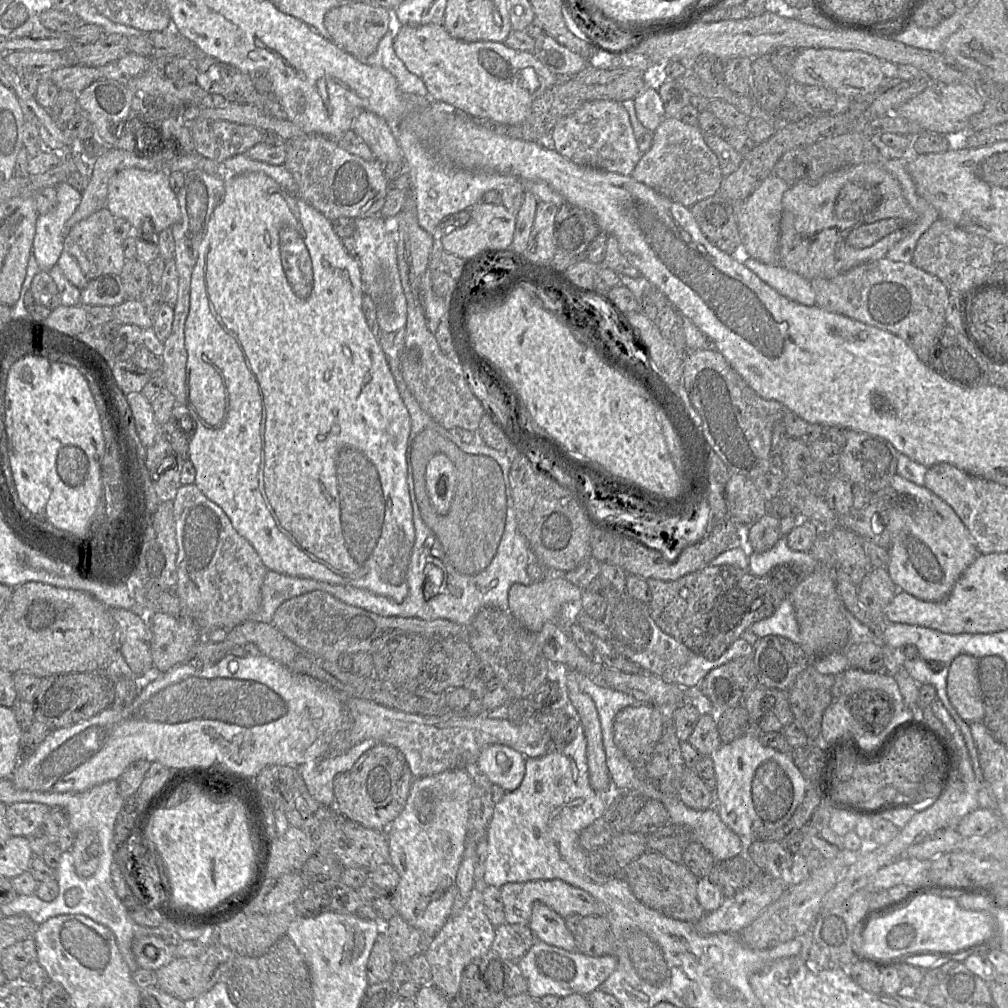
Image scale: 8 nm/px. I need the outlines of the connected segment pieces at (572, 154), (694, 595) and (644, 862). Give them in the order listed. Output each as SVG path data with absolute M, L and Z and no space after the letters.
M596 100L585 103L574 113L561 119L550 133L553 149L578 165L631 176L639 162L640 152L629 115L621 103Z
M793 563L779 564L761 577L731 565L706 565L674 581L648 579L651 591L648 609L663 632L714 661L741 638L745 630L770 617L800 580L801 568Z
M647 851L625 866L624 871L635 897L649 908L672 919L691 924L697 923L707 914L698 901L699 879L683 863L674 863L662 853Z

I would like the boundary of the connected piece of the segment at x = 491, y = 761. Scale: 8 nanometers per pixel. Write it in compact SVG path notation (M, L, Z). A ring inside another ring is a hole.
M501 744L485 748L476 762L476 770L506 792L517 789L525 774L525 761L528 757Z

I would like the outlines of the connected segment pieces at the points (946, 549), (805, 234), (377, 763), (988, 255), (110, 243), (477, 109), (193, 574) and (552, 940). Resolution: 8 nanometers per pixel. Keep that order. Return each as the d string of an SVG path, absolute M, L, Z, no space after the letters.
M897 474L891 478L889 487L892 497L878 514L891 537L886 570L895 585L904 592L923 601L942 601L965 570L979 555L985 554L978 552L974 539L955 511L926 487L918 486Z
M861 163L836 170L817 182L798 182L790 186L782 199L782 214L779 234L779 264L812 281L817 278L833 278L855 266L885 257L886 253L900 240L907 236L917 221L917 214L905 200L899 181L880 164Z
M378 743L364 752L347 771L336 775L333 779L334 807L348 820L366 828L383 830L400 815L406 804L413 777L403 754L390 745Z
M937 219L920 236L911 263L941 280L950 295L962 297L975 284L988 279L995 269L997 245L990 239L967 232L948 220Z
M105 207L89 217L76 223L65 236L64 251L69 253L78 263L88 280L102 275L120 275L126 261L122 242L114 228L115 217Z
M442 24L401 26L393 49L406 68L424 82L430 99L449 104L473 119L518 124L526 118L533 102L558 81L532 52L514 50L502 42L461 41L453 38Z
M195 484L181 485L177 491L177 494L173 500L173 517L174 527L176 532L176 542L178 546L178 554L176 560L177 570L177 584L176 594L179 596L184 615L189 616L202 632L202 638L205 638L205 634L215 629L232 629L243 622L250 620L251 615L257 612L261 604L261 587L264 581L265 575L268 569L263 564L261 558L252 547L252 545L243 537L241 537L233 528L230 519L224 513L224 511L214 502L209 500Z
M536 904L528 926L537 940L568 952L576 950L574 936L567 929L565 919L548 906Z

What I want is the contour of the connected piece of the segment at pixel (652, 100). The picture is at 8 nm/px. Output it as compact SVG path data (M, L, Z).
M646 87L634 99L635 112L641 124L653 132L666 118L663 101L655 87Z

